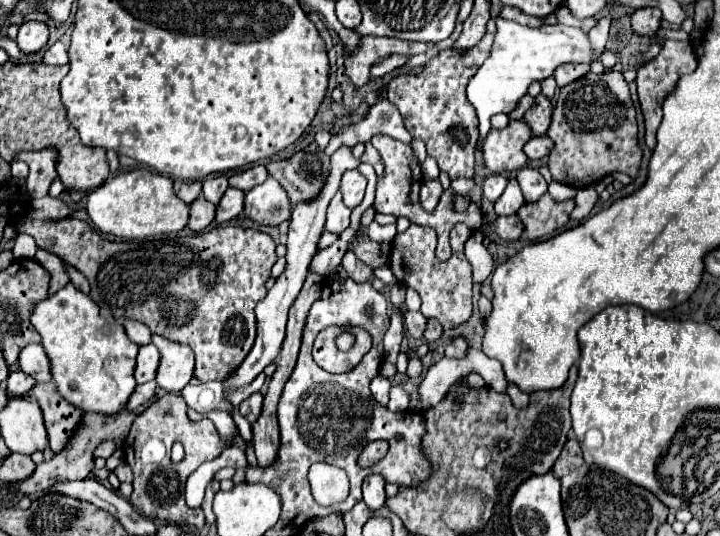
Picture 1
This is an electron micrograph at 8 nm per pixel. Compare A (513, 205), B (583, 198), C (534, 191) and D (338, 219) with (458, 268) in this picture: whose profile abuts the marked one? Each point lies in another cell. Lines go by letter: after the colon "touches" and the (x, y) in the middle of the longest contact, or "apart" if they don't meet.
A: apart
B: apart
C: apart
D: apart

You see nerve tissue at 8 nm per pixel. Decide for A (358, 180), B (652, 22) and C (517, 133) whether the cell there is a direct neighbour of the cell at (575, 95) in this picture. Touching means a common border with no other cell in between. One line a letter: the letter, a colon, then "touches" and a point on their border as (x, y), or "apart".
A: apart
B: apart
C: apart

